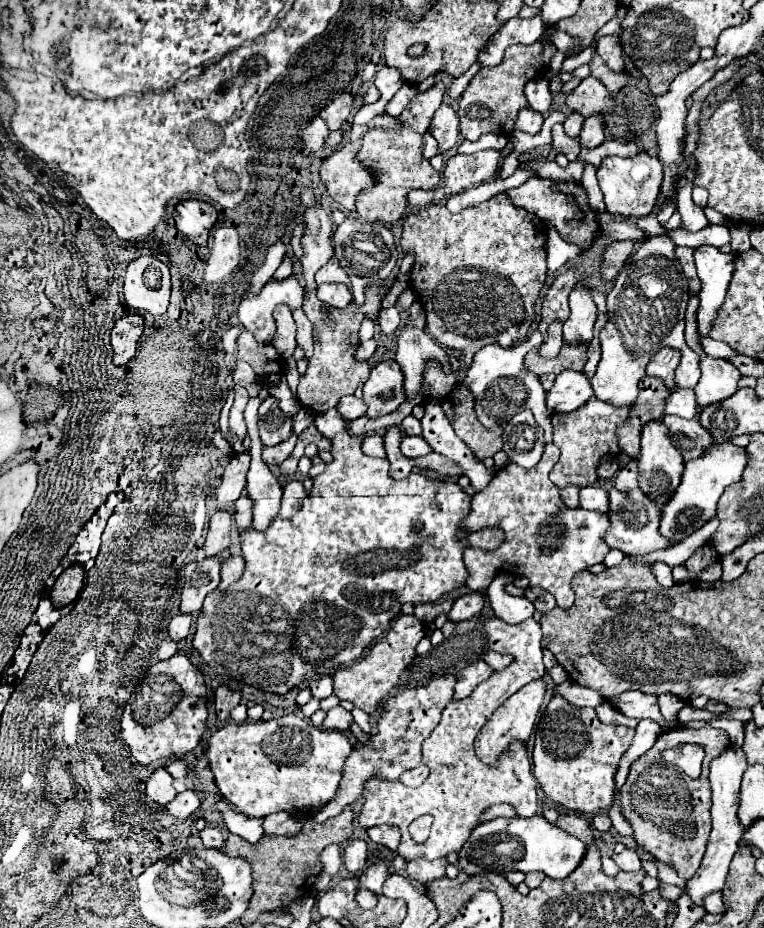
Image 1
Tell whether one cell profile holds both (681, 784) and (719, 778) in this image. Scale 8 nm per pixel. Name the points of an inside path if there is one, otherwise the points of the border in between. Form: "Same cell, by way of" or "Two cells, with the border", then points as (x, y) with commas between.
Two cells, with the border (702, 862), (706, 848), (708, 848), (710, 832), (712, 832), (712, 790), (709, 781), (709, 767), (724, 750), (731, 747)

